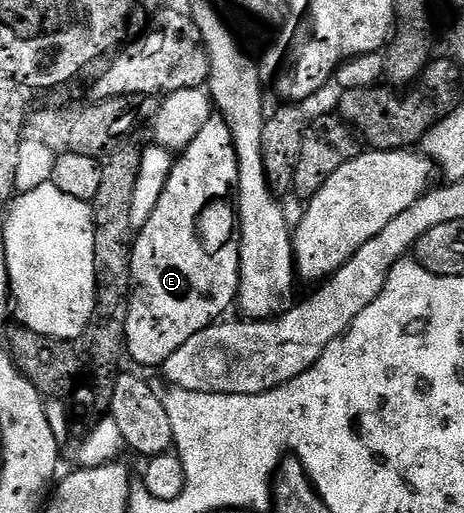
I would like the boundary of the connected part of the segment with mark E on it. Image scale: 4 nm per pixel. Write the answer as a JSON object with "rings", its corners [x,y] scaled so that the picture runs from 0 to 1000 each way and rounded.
{"rings":[[[472,226],[455,228],[429,265],[412,273],[399,292],[388,294],[384,312],[364,333],[364,349],[351,366],[351,382],[334,398],[334,413],[313,439],[293,450],[282,499],[287,561],[278,581],[278,606],[269,632],[267,680],[304,713],[353,715],[356,706],[420,647],[457,635],[476,612],[511,585],[515,554],[515,483],[519,458],[511,431],[511,353],[515,320],[502,287],[502,267],[489,242]]]}

